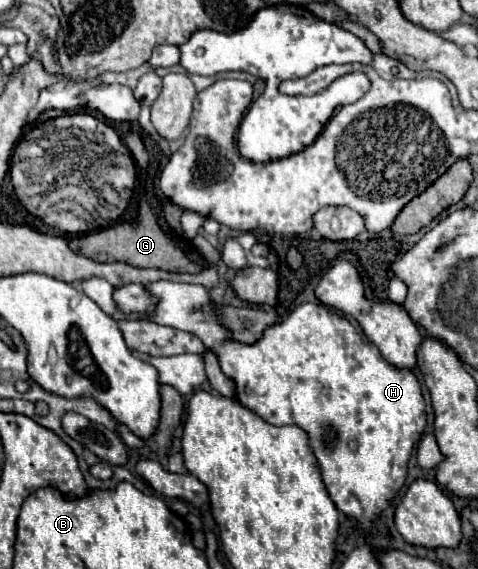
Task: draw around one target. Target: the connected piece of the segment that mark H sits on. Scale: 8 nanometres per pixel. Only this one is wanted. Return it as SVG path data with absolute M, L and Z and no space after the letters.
M90 278L82 280L80 288L86 296L90 296L106 314L116 320L150 320L162 326L172 326L190 334L196 334L206 350L216 354L220 370L234 380L236 384L236 400L258 414L264 422L274 426L296 424L300 426L308 438L310 448L316 456L320 476L328 496L334 506L354 520L356 528L370 530L374 522L382 516L388 504L398 496L400 488L406 482L406 466L412 454L414 444L420 440L420 434L426 426L424 418L424 398L420 392L420 384L410 370L398 370L390 366L376 346L362 342L356 328L336 314L332 308L316 302L300 304L292 310L292 314L274 326L270 326L262 340L252 346L240 342L216 342L212 340L210 328L216 328L214 318L208 314L212 306L210 294L202 286L180 284L180 282L150 282L144 288L152 298L156 298L156 306L144 314L126 314L112 300L112 286L106 280Z

